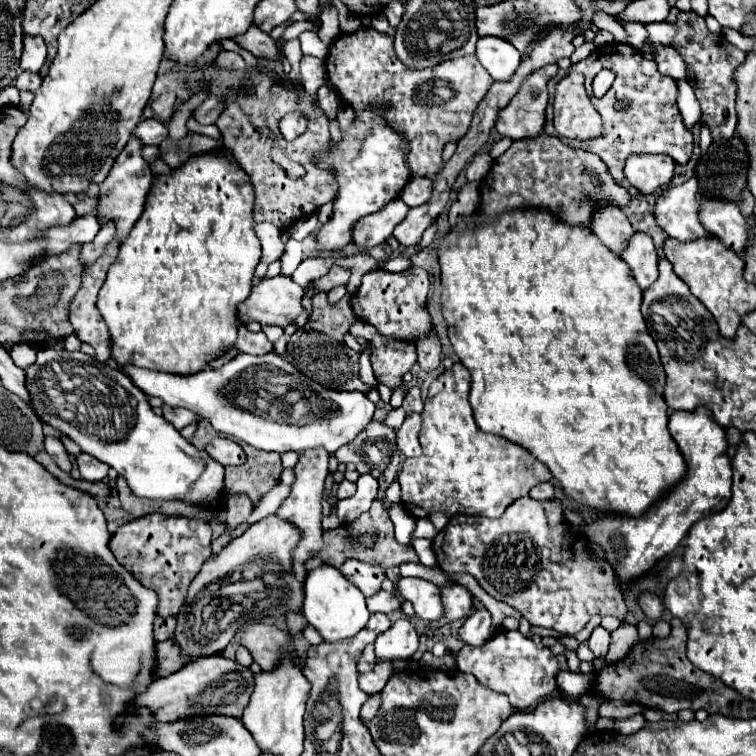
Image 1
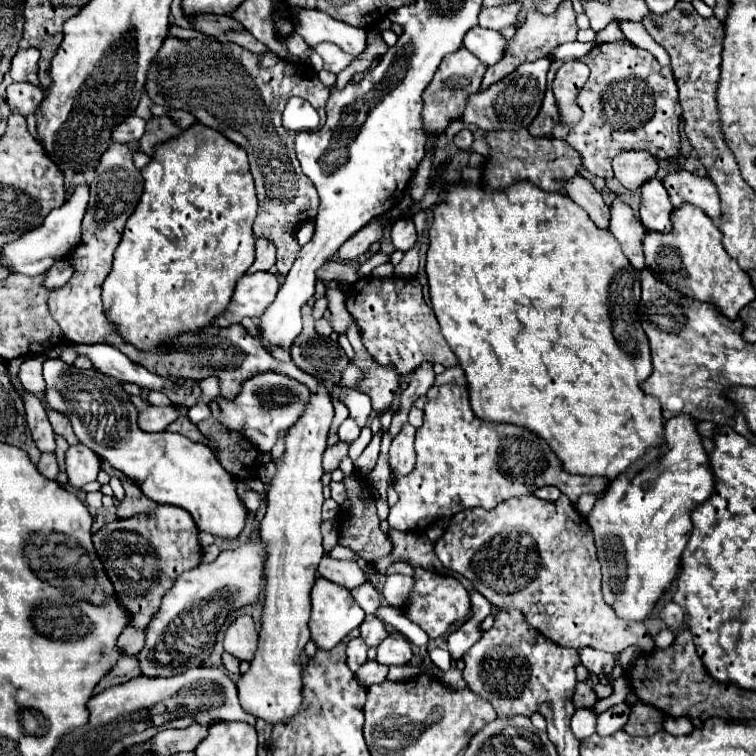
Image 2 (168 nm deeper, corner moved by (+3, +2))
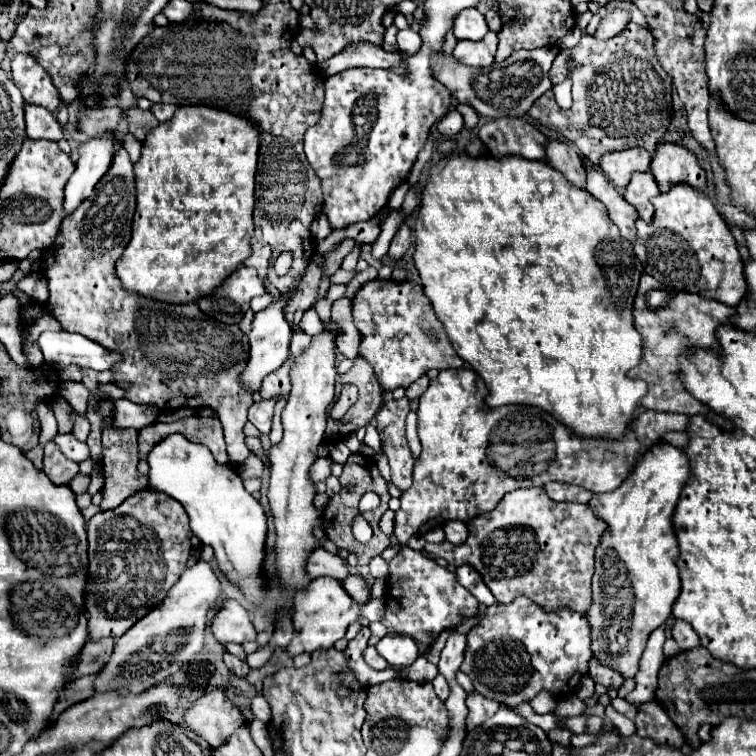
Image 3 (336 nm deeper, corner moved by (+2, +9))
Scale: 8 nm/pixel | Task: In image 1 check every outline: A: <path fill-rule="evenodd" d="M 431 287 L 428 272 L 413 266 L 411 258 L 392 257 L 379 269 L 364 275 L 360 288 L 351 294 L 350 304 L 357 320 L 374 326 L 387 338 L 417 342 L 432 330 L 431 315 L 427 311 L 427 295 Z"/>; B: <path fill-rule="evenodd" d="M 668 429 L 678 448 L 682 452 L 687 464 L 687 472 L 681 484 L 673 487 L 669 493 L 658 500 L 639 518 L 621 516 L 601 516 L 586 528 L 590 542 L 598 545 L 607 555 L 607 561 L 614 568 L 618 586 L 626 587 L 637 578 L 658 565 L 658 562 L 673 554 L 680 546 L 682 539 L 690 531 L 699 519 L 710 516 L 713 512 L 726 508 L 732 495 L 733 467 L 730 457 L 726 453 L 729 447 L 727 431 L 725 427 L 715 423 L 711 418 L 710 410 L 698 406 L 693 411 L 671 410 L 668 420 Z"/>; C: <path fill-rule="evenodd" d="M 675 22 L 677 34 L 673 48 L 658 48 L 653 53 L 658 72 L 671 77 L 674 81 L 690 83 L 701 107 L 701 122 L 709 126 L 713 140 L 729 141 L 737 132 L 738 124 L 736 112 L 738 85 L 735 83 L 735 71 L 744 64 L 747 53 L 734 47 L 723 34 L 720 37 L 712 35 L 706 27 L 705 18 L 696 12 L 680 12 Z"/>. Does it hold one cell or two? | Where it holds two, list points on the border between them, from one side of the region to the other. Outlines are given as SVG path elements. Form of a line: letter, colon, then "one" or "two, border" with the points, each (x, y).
A: two, border (381, 266), (390, 271), (403, 270), (412, 266)
B: one
C: two, border (673, 47), (685, 62), (687, 80)

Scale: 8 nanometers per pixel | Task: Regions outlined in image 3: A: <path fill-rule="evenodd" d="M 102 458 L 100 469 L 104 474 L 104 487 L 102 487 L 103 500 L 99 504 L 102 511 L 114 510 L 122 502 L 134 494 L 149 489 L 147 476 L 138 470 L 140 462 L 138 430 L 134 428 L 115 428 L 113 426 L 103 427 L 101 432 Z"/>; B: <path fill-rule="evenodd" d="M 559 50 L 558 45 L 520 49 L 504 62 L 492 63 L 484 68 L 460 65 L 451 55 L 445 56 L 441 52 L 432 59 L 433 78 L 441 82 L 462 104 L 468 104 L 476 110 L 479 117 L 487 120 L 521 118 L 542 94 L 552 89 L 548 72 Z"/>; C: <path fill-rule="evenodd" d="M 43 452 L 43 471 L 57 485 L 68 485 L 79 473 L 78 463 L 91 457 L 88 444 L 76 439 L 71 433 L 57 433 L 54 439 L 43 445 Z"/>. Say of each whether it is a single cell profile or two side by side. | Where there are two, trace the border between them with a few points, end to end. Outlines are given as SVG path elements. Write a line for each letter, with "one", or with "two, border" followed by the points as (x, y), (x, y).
A: one
B: one
C: two, border (53, 439), (63, 455), (77, 463)

